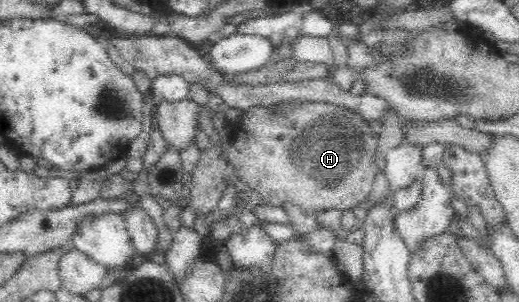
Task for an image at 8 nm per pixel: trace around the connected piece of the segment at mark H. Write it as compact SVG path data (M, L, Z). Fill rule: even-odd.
M289 102L286 107L288 112L284 116L275 116L269 108L259 106L246 111L245 119L238 127L243 131L243 141L230 138L229 158L233 161L232 165L222 160L220 147L208 145L204 149L193 169L190 195L186 198L187 206L191 205L193 212L209 214L216 207L221 193L228 186L224 180L226 174L236 175L248 190L257 191L266 204L282 207L284 202L290 202L305 214L315 215L332 209L352 210L369 195L377 174L373 163L377 147L375 140L379 136L371 132L371 124L361 115L335 104Z

